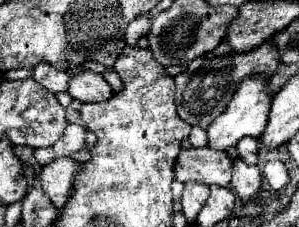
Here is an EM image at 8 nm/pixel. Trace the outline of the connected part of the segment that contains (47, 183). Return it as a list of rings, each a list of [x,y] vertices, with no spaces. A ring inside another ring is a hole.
[[[58,158],[48,166],[42,166],[40,180],[44,192],[50,196],[56,208],[62,208],[72,196],[74,176],[82,170],[82,164],[72,158]]]

